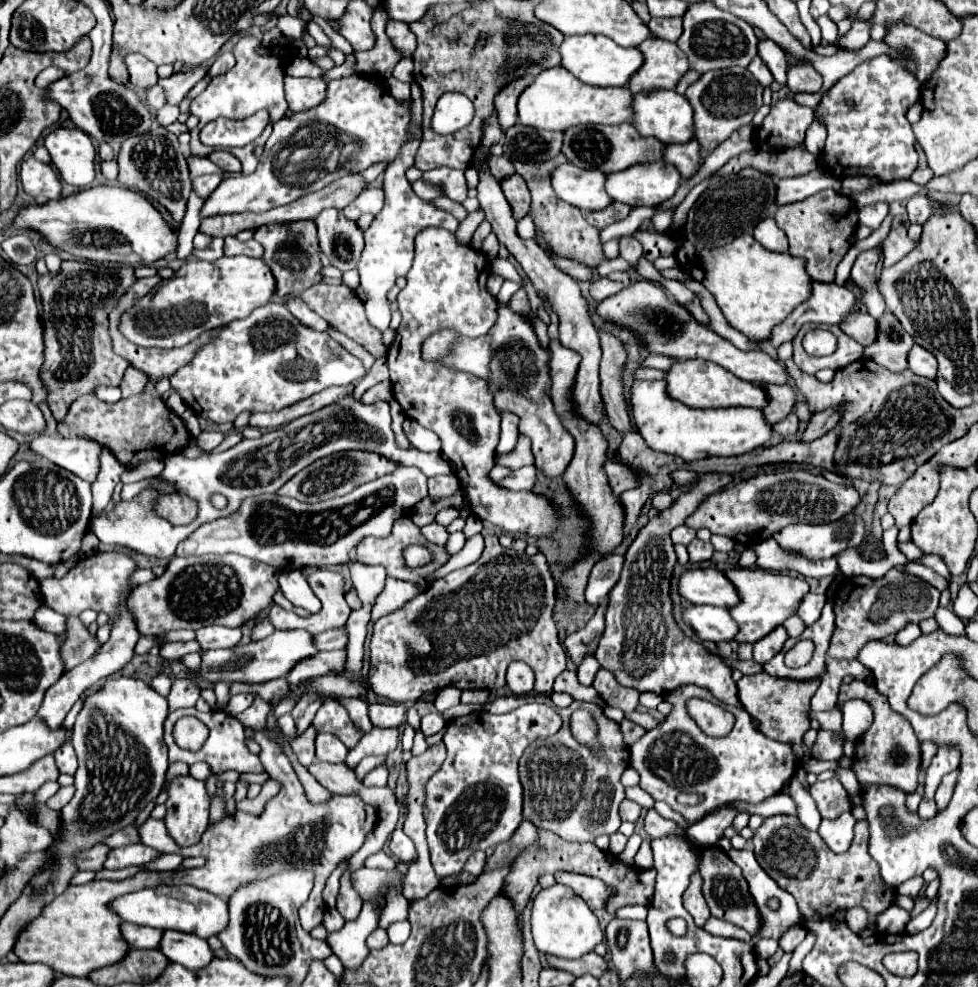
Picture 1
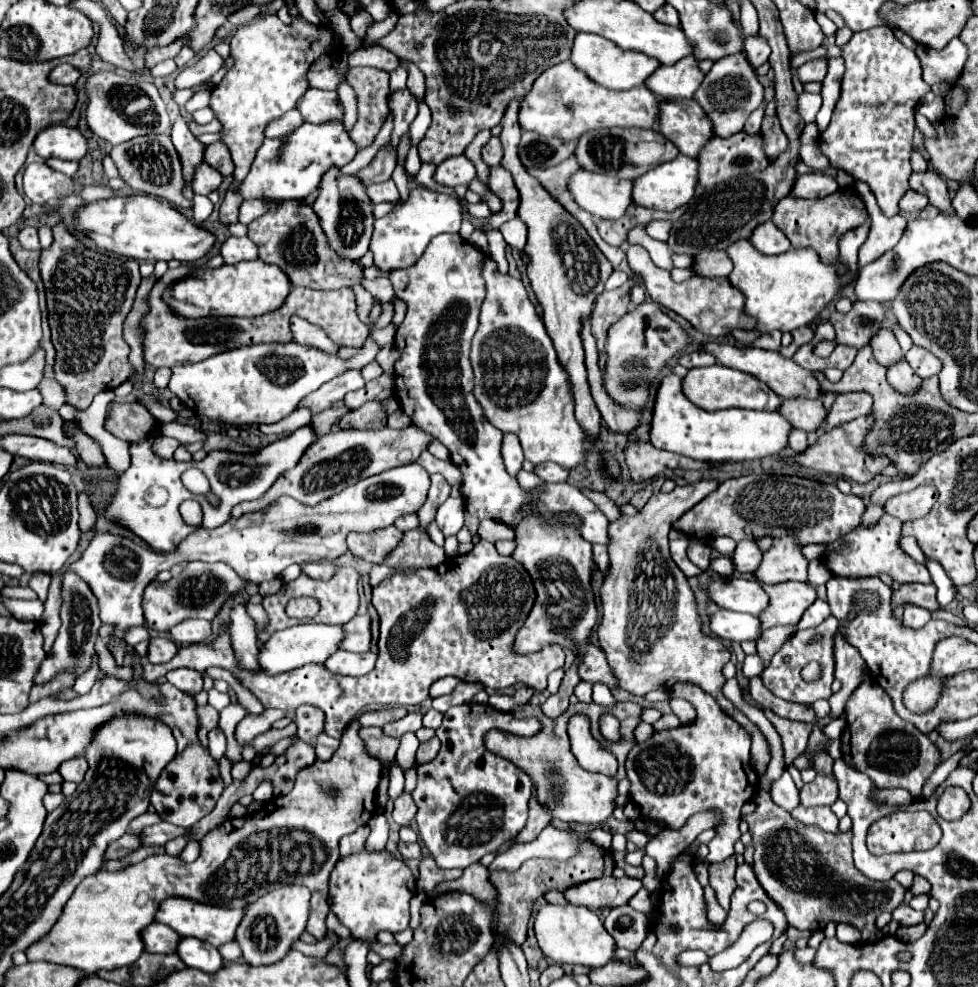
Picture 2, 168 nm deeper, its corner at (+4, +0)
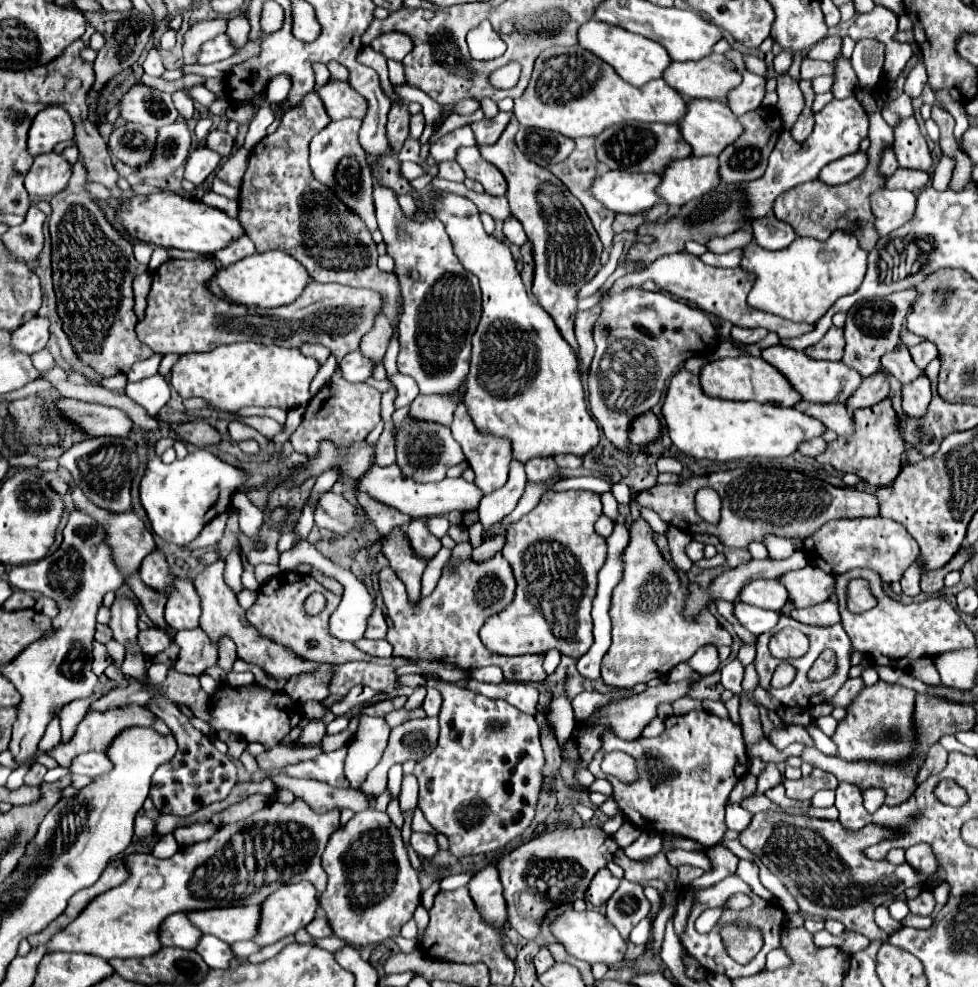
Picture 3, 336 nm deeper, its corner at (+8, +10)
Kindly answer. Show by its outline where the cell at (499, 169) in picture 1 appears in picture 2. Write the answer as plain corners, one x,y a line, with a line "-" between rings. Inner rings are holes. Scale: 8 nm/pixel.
492,136
492,138
488,140
488,144
482,148
482,160
484,160
488,166
498,166
498,164
500,164
500,158
502,158
500,138
498,138
498,136

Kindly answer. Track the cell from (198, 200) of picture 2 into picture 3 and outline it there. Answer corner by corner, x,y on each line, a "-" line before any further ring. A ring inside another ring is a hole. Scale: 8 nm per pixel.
178,92
178,100
174,102
179,114
187,121
193,118
195,108
192,98
184,92

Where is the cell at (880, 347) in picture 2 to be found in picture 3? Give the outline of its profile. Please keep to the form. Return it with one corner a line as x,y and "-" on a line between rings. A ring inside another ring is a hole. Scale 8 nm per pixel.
898,342
890,352
886,352
882,356
882,368
888,370
902,384
912,382
914,378
918,378
920,374
924,374
920,368
916,368
916,364
912,362
912,356
910,356
908,348
902,342

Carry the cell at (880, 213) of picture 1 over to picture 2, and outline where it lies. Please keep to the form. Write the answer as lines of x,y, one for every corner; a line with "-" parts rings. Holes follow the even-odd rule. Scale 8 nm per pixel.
870,220
864,226
842,234
838,242
838,258
834,264
824,264
816,254
816,250
812,248
802,248
802,250
790,248
788,252
778,256
760,254
750,244
750,240
740,240
734,242
730,248
726,248
726,252
734,262
734,270
730,272
728,278
732,286
742,290
742,294
746,296
746,314
758,318
756,330
752,332
734,330
732,332
734,338
744,344
750,344
756,336
768,330
792,332
794,328
808,326
824,308
828,308
836,300
838,292
856,278
860,270
858,250
866,242
868,230
870,230
-
840,266
846,268
846,274
838,274

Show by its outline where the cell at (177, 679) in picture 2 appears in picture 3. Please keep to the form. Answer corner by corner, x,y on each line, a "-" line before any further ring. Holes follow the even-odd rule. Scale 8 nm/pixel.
200,628
194,630
180,630
174,634
174,642
178,644
180,652
174,660
174,670
182,674
202,676
206,668
216,664
216,648
212,648
212,642

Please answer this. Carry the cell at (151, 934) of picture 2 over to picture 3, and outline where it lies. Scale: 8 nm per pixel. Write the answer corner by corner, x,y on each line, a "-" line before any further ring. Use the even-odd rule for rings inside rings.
182,912
168,916
158,932
162,946
178,946
184,950
194,950
196,940
200,940
200,936
202,932
196,926
192,926
192,922

